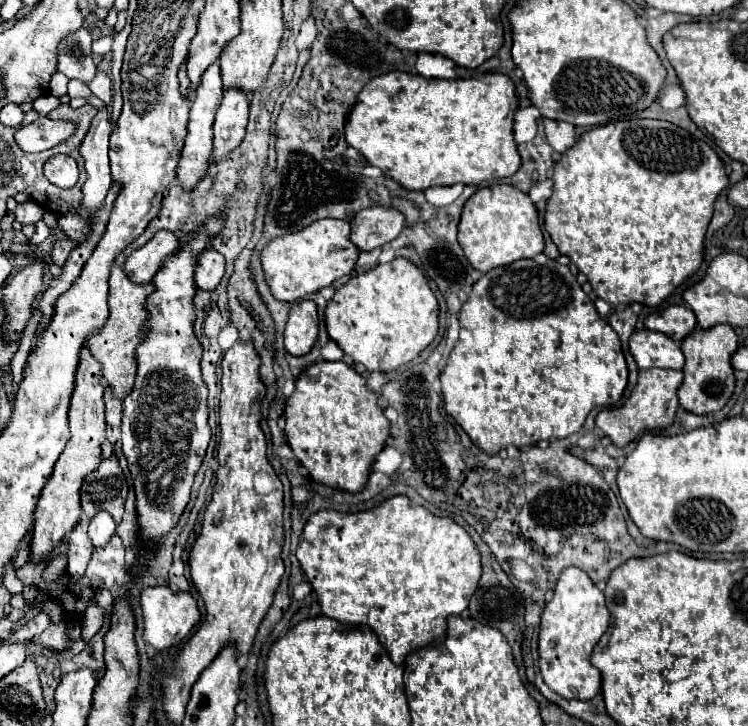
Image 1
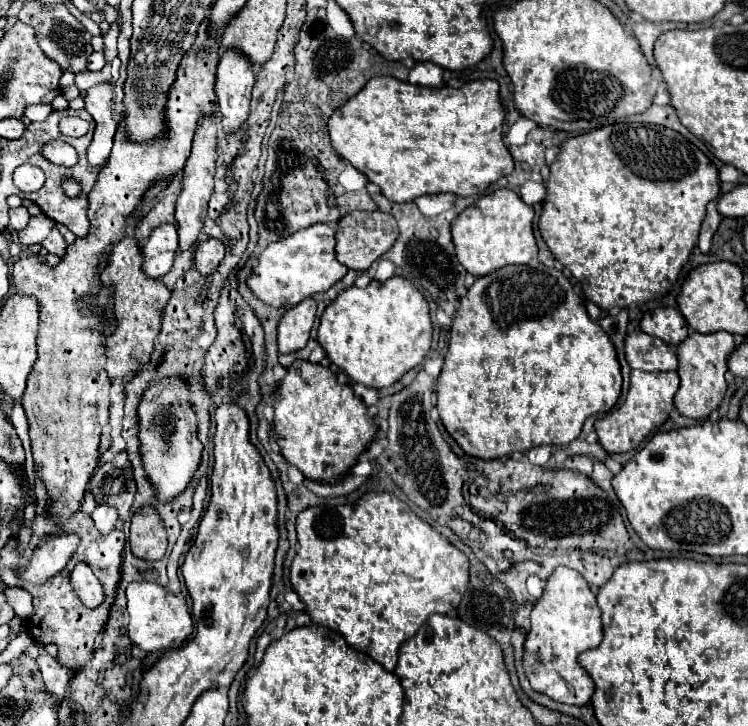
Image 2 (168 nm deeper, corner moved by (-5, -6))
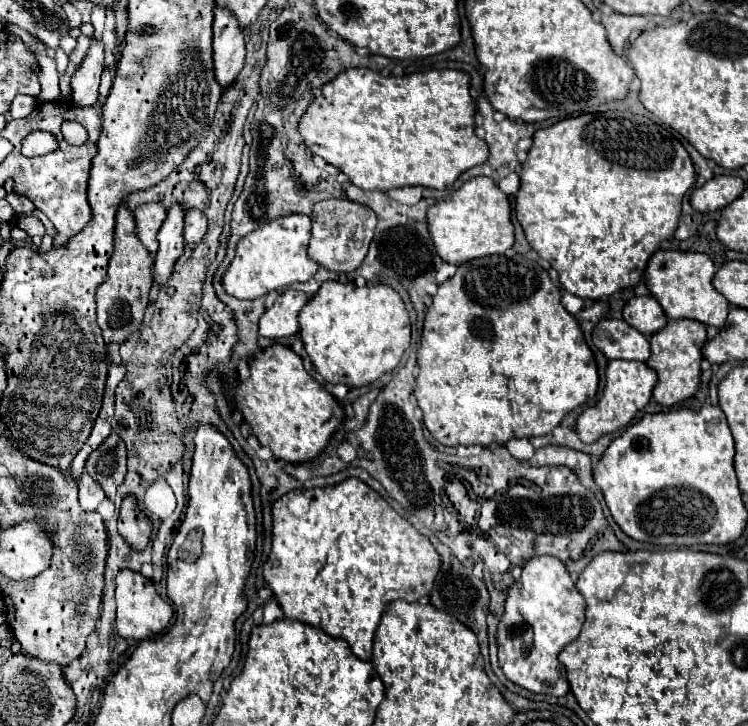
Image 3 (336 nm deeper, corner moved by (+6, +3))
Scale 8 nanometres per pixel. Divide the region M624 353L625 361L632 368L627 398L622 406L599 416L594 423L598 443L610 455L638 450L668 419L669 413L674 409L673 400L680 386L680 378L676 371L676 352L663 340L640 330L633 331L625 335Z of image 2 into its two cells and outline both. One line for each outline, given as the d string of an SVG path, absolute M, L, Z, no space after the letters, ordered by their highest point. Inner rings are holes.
M637 330L624 338L625 361L632 369L644 372L676 371L678 361L674 349L656 336Z
M631 369L630 376L631 385L623 405L599 416L594 423L598 443L610 455L638 450L645 440L668 419L669 413L674 409L673 400L680 386L677 371L644 372Z

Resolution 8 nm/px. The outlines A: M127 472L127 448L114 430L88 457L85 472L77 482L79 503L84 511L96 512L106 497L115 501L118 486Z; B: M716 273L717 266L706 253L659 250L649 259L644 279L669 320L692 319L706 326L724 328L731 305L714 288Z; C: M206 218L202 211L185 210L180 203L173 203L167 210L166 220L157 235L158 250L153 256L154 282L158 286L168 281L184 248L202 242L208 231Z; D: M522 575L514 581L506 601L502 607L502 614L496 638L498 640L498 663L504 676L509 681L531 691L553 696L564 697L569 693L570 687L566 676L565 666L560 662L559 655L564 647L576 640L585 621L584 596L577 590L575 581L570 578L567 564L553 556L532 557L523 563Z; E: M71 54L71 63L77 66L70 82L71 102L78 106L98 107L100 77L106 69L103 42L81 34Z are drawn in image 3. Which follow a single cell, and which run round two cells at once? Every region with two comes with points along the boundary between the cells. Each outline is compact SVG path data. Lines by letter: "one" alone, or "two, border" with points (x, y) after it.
A: two, border (85, 472), (101, 488), (106, 496)
B: one
C: two, border (185, 210), (182, 237), (186, 245)
D: one
E: two, border (93, 39), (88, 45), (79, 66)

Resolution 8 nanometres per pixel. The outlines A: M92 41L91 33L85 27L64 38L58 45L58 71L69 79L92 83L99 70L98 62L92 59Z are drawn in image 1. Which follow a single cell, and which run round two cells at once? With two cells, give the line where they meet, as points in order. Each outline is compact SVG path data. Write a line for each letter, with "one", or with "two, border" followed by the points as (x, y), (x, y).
A: one

